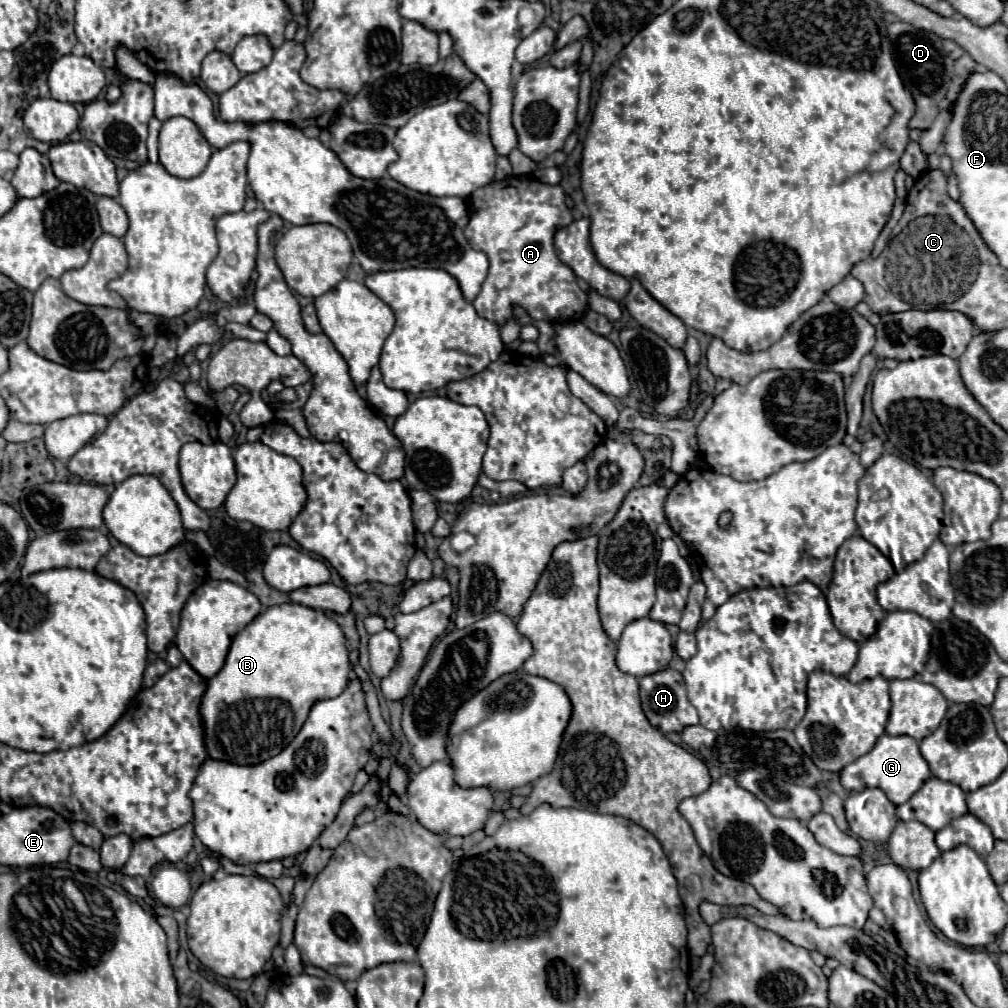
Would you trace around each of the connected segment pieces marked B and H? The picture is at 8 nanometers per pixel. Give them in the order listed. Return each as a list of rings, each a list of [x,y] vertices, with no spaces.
[[[301,604],[271,606],[235,636],[225,666],[207,682],[201,720],[209,758],[255,766],[277,756],[293,742],[315,702],[345,690],[349,670],[349,650],[337,622]]]
[[[665,668],[665,670],[659,670],[655,674],[643,676],[643,678],[639,678],[639,688],[641,688],[643,712],[645,712],[647,720],[659,732],[663,732],[663,734],[667,734],[667,732],[681,732],[685,726],[699,724],[697,710],[687,700],[687,690],[685,690],[685,682],[683,682],[681,672],[677,672],[673,668]]]

